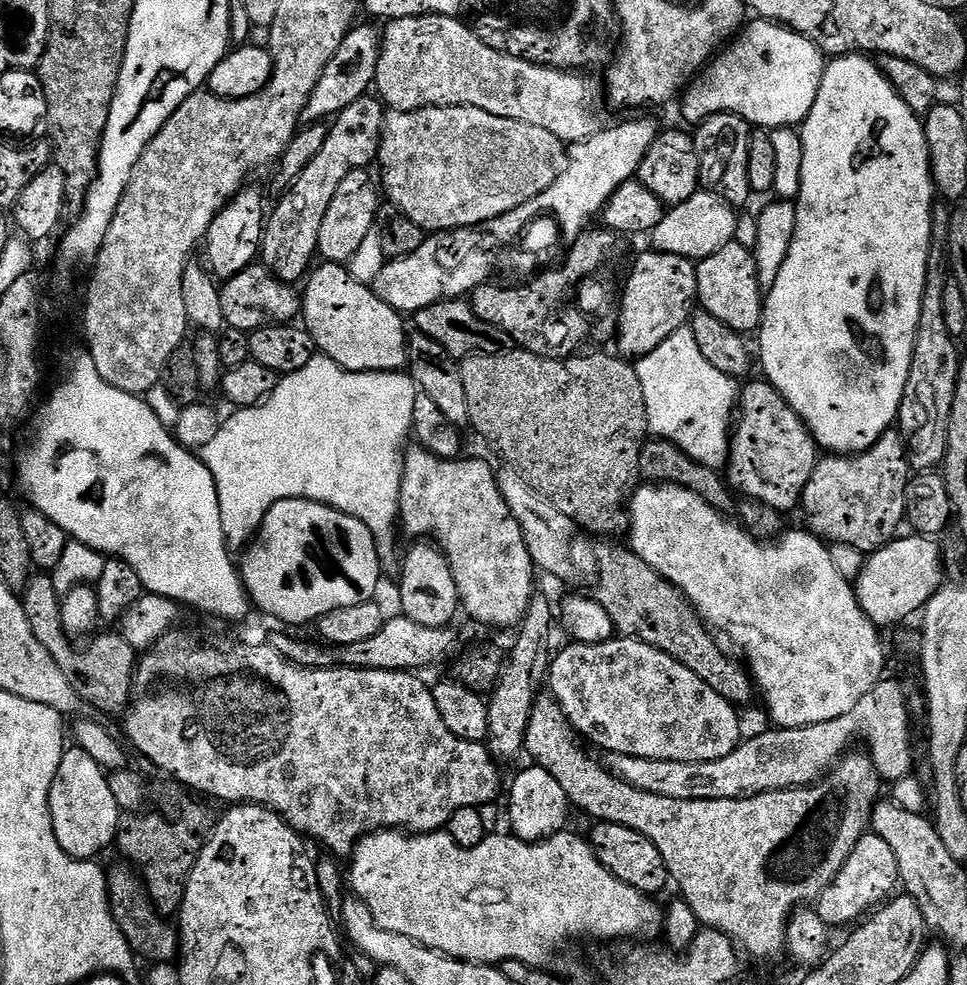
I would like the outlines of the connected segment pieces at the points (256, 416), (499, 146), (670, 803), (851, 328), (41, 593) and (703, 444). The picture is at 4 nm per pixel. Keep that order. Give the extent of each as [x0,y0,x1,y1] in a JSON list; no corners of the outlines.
[[198,354,418,569],[378,108,568,233],[524,695,882,960],[758,54,934,454],[22,574,138,714],[634,327,738,469]]

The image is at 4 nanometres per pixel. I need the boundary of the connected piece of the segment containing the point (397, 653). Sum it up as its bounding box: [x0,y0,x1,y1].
[270,614,461,672]

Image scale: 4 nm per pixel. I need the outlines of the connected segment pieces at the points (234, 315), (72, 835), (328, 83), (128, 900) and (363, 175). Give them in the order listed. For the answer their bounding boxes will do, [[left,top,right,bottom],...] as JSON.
[[220,262,302,333],[50,746,122,860],[303,23,381,122],[107,862,180,964],[316,170,382,265]]

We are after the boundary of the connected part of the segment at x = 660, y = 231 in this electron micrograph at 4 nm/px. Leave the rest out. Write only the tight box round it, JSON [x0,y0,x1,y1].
[650,191,737,262]

